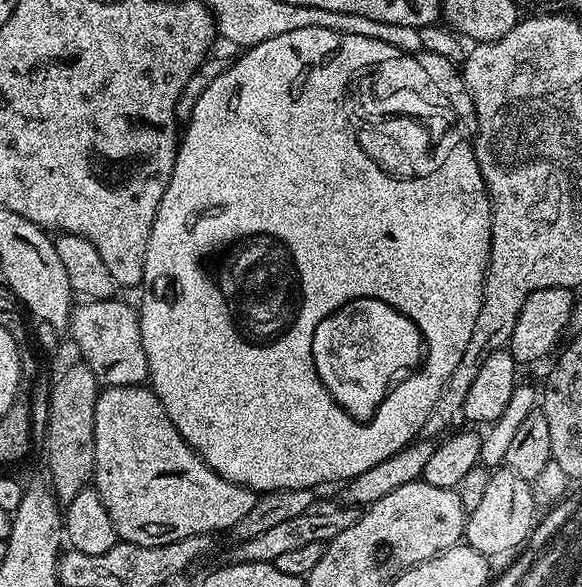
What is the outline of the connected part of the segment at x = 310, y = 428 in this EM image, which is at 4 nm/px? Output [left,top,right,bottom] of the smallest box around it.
[140,28,490,494]

